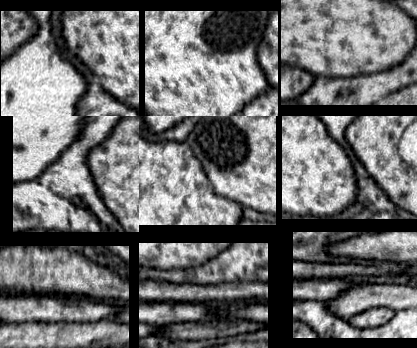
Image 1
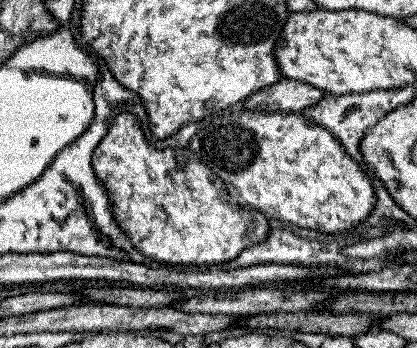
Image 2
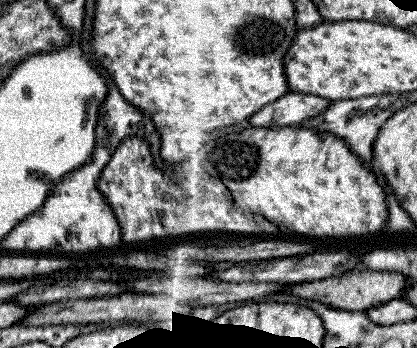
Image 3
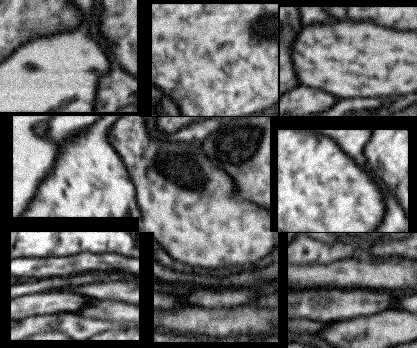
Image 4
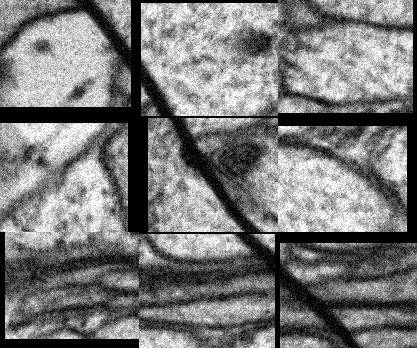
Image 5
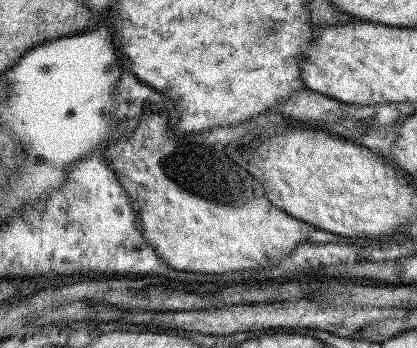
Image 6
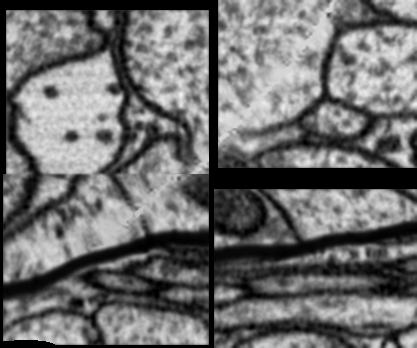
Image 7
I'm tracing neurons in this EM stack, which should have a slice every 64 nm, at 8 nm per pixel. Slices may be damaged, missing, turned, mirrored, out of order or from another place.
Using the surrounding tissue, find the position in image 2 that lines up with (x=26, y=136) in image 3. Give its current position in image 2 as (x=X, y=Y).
(x=33, y=109)

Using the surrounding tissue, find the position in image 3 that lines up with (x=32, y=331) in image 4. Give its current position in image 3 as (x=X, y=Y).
(x=23, y=343)

